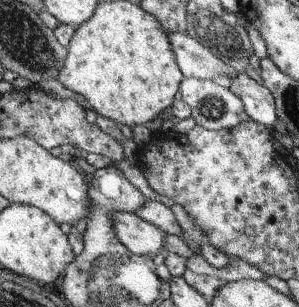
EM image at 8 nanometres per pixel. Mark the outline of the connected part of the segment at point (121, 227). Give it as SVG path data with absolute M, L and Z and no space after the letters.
M113 211L110 219L117 238L134 255L149 255L159 260L166 254L162 249L166 234L137 213Z

